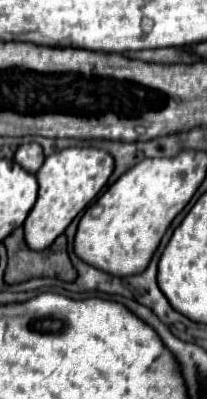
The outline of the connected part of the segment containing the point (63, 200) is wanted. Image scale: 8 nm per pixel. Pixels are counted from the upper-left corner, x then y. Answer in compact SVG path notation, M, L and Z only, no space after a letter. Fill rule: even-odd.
M69 147L49 155L43 167L35 173L39 183L39 197L23 225L27 245L35 251L47 249L67 229L67 225L99 195L99 191L107 185L113 167L115 161L111 153L97 147Z

